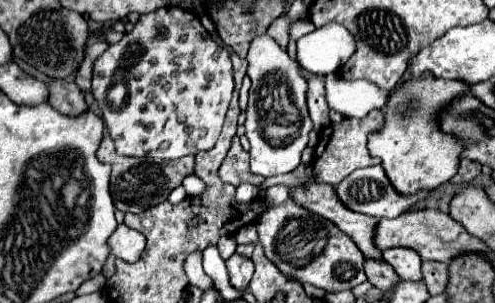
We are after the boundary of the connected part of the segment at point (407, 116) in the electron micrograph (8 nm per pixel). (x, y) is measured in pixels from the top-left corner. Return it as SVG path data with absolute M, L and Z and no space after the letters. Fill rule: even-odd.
M411 78L395 88L387 104L383 130L369 136L369 154L381 158L381 166L399 194L409 196L423 190L431 192L455 176L463 144L461 140L439 130L437 110L441 110L453 98L461 96L465 90L465 84L453 84L453 80Z

